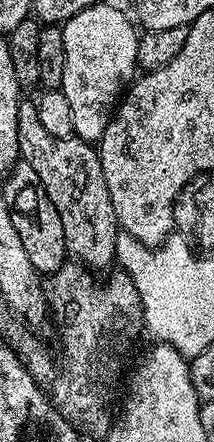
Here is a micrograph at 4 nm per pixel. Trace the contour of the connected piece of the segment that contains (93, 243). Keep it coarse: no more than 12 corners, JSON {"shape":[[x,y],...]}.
{"shape":[[18,110],[20,160],[42,178],[68,251],[111,269],[118,225],[100,153]]}

